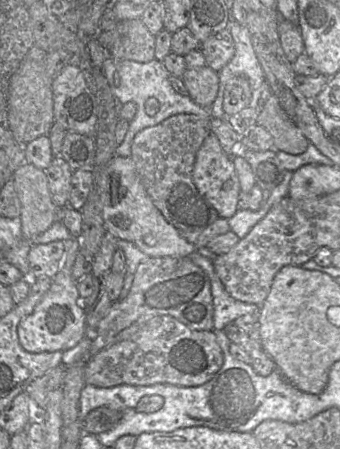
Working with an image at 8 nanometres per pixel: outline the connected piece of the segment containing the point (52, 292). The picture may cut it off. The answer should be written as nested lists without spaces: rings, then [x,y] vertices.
[[[69,239],[63,242],[65,256],[58,273],[52,278],[49,290],[33,312],[24,317],[18,325],[19,342],[28,352],[65,351],[74,347],[87,334],[85,306],[77,288],[78,281],[72,277],[75,259],[82,248],[81,241]]]

